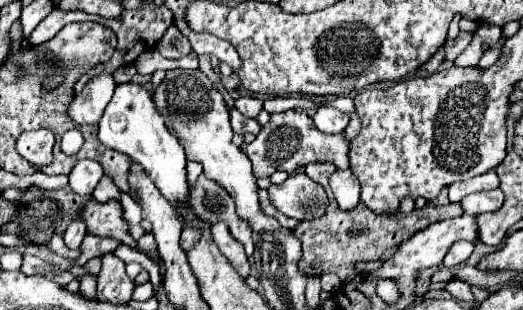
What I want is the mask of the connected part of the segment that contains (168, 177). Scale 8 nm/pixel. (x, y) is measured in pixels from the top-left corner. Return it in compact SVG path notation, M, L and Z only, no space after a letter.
M137 82L117 84L115 94L99 122L99 140L107 148L123 152L131 156L135 162L139 162L149 174L149 178L155 182L155 186L161 190L161 194L173 204L175 210L179 210L181 206L189 206L185 152L177 138L171 136L171 132L167 130L163 116L157 112L153 98L145 90L145 86Z

